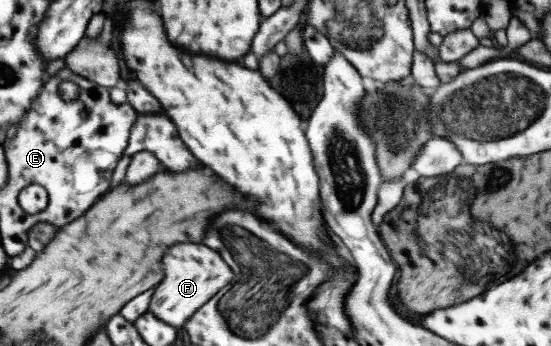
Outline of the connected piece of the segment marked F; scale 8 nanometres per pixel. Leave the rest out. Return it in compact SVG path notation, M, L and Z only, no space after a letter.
M205 244L173 246L173 252L165 256L165 274L167 276L159 284L161 288L157 288L149 310L166 324L177 328L183 328L191 316L196 314L201 306L205 306L219 288L223 288L233 278L233 272L225 266L219 254Z

